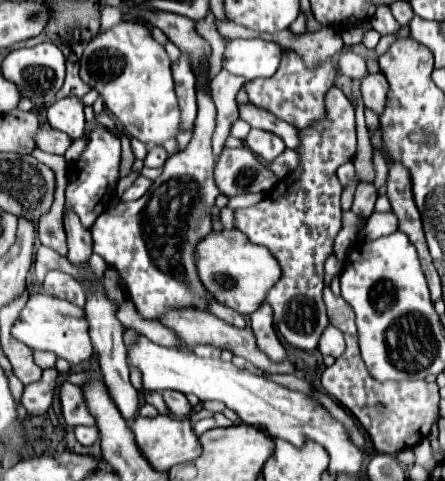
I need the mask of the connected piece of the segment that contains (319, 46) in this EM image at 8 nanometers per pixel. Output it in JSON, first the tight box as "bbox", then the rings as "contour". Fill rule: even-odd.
{"bbox":[267,27,343,67],"contour":[[[323,27],[321,31],[315,31],[315,33],[305,33],[301,37],[295,37],[289,29],[285,29],[281,33],[269,35],[267,39],[279,43],[281,47],[295,49],[303,57],[307,67],[315,67],[317,63],[325,61],[327,57],[339,55],[343,49],[341,33],[337,29],[329,29],[329,27]]]}

